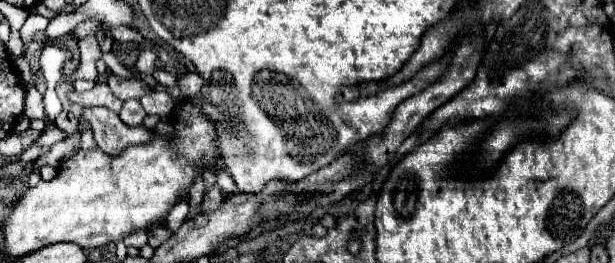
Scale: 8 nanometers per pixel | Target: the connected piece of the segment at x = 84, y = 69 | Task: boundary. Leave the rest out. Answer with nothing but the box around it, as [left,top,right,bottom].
[66,35,102,85]

